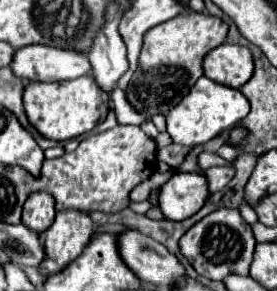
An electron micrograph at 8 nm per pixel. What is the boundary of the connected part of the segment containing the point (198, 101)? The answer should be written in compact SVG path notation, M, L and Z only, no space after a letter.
M201 77L189 91L189 95L177 107L173 107L173 111L167 113L167 131L179 145L185 147L203 145L213 137L217 137L221 131L235 127L239 121L247 117L247 113L249 113L249 101L239 89L225 87L207 77Z

